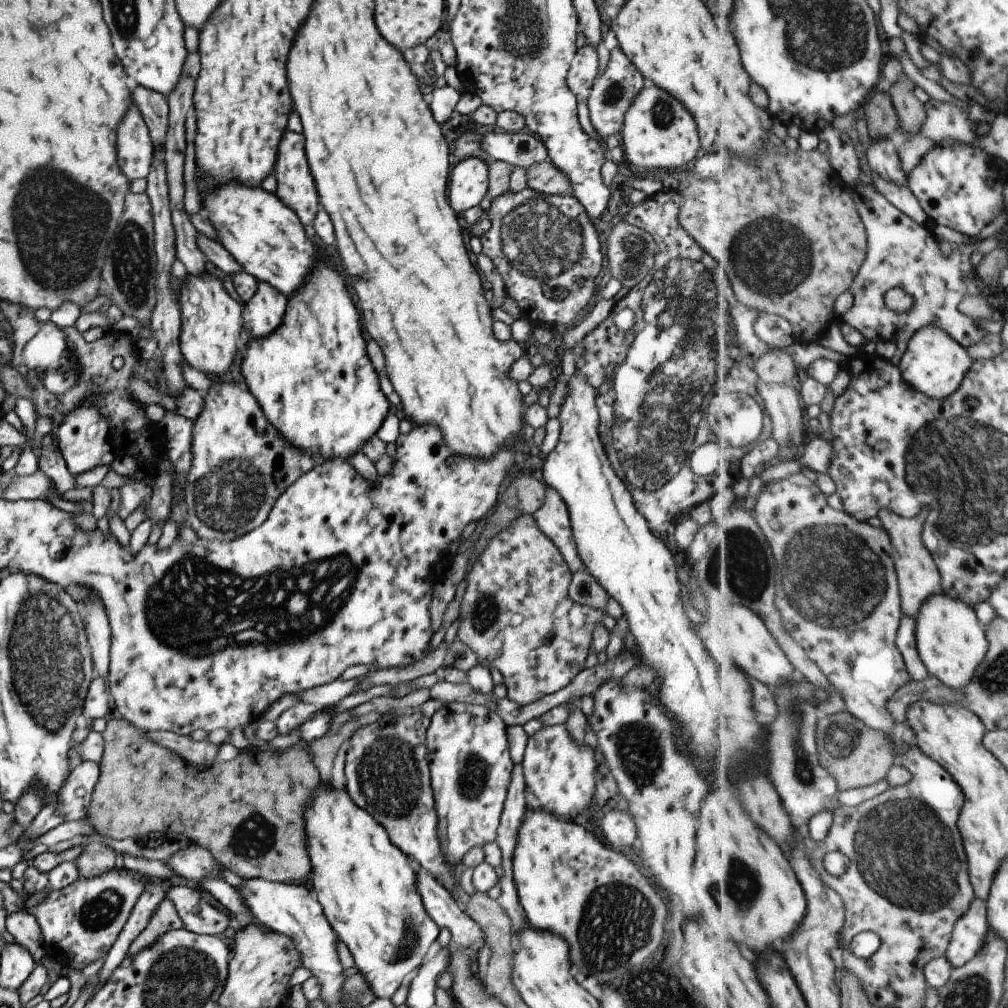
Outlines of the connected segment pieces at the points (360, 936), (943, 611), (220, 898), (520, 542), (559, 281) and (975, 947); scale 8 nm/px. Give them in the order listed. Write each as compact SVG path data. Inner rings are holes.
M321 785L314 790L304 808L306 850L312 863L309 886L324 909L326 920L336 936L346 945L355 966L364 976L376 997L390 998L402 984L410 982L412 972L421 967L422 960L438 936L438 925L430 918L422 896L418 892L417 873L408 862L408 856L390 840L384 826L372 814L360 808L345 788Z
M943 591L926 601L917 622L919 651L931 674L938 676L950 688L966 688L974 680L978 668L982 666L991 649L991 642L986 636L986 626L977 610L964 600Z
M222 877L206 878L200 880L200 889L207 891L218 902L228 908L238 920L245 924L258 924L259 920L250 912L238 890L231 884L228 884Z
M533 515L519 516L506 530L498 532L470 567L456 639L476 654L478 663L500 671L507 697L519 705L536 702L562 690L586 667L594 626L602 622L602 610L574 602L568 594L571 580L570 567L554 542L538 530Z
M528 186L520 192L504 192L492 199L488 212L491 228L480 236L482 253L492 260L504 281L505 292L518 308L521 316L537 325L570 326L588 306L596 290L596 276L602 270L604 254L598 233L584 206L574 195L556 196L540 194Z
M976 898L969 913L958 921L946 954L955 968L966 966L982 952L989 937L989 928L989 902L984 898Z

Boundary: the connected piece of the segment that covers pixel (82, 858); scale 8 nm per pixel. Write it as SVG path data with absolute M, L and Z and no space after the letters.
M90 840L76 859L80 870L79 878L96 878L115 868L116 854L112 846L105 845L100 840Z

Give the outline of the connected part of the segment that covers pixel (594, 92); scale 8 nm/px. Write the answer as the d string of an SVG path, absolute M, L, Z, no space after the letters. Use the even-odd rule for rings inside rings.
M618 46L613 48L604 74L594 82L587 96L590 120L599 137L610 138L619 135L624 114L630 108L630 102L636 98L636 94L640 94L642 86L643 76L640 71L628 60L622 49Z

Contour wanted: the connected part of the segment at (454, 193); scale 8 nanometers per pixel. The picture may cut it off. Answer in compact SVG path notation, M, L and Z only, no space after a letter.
M476 156L454 163L448 186L448 202L454 212L464 212L478 206L488 192L489 165Z

